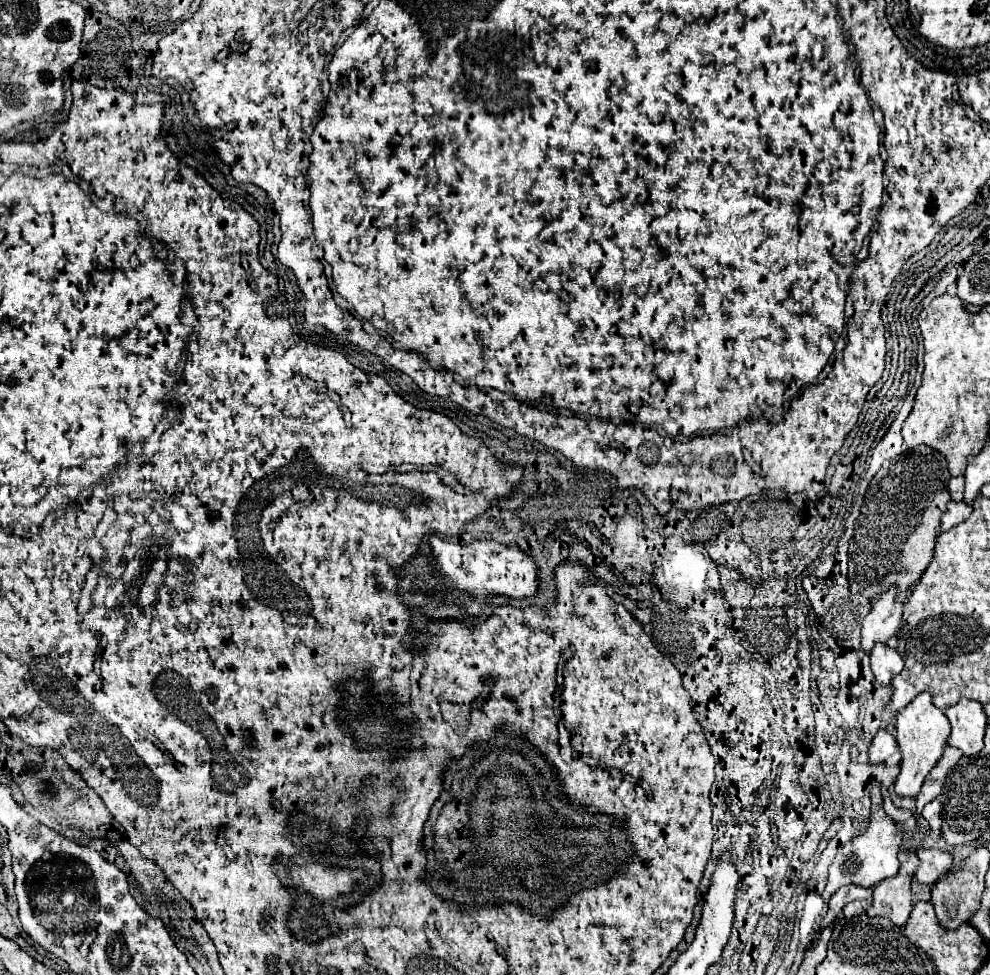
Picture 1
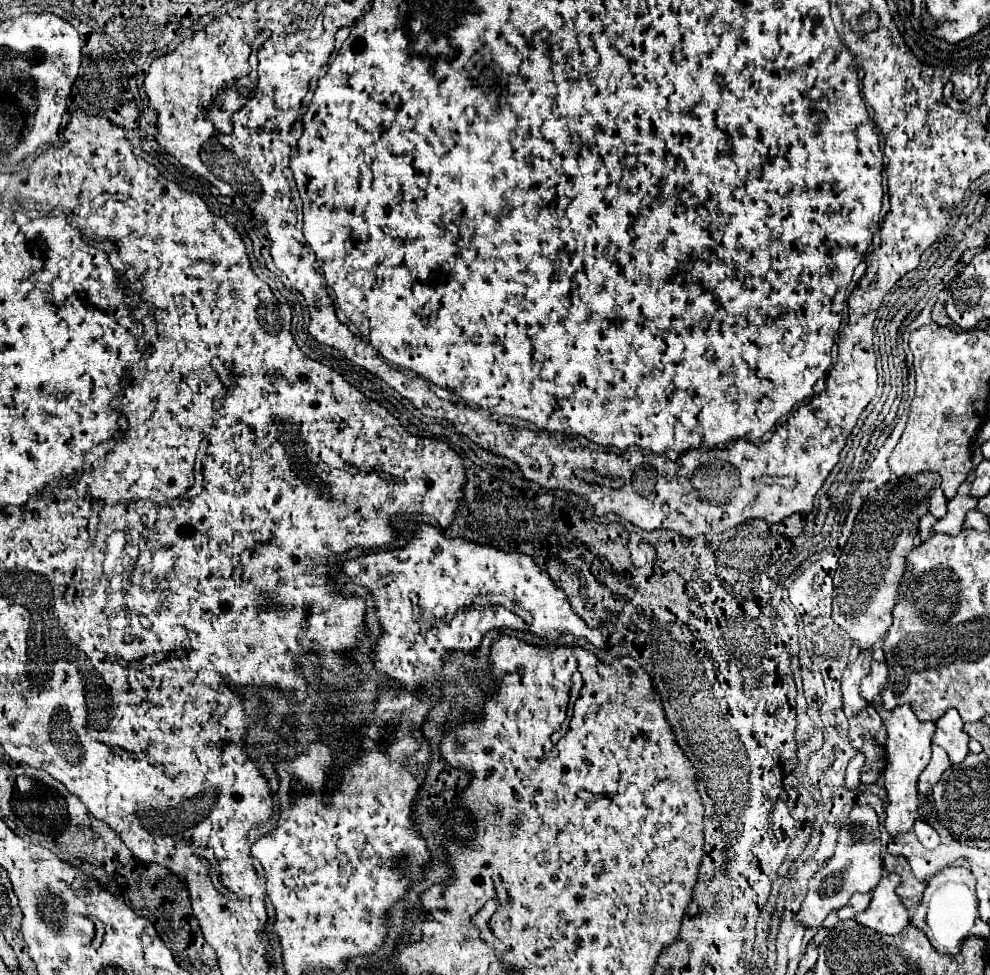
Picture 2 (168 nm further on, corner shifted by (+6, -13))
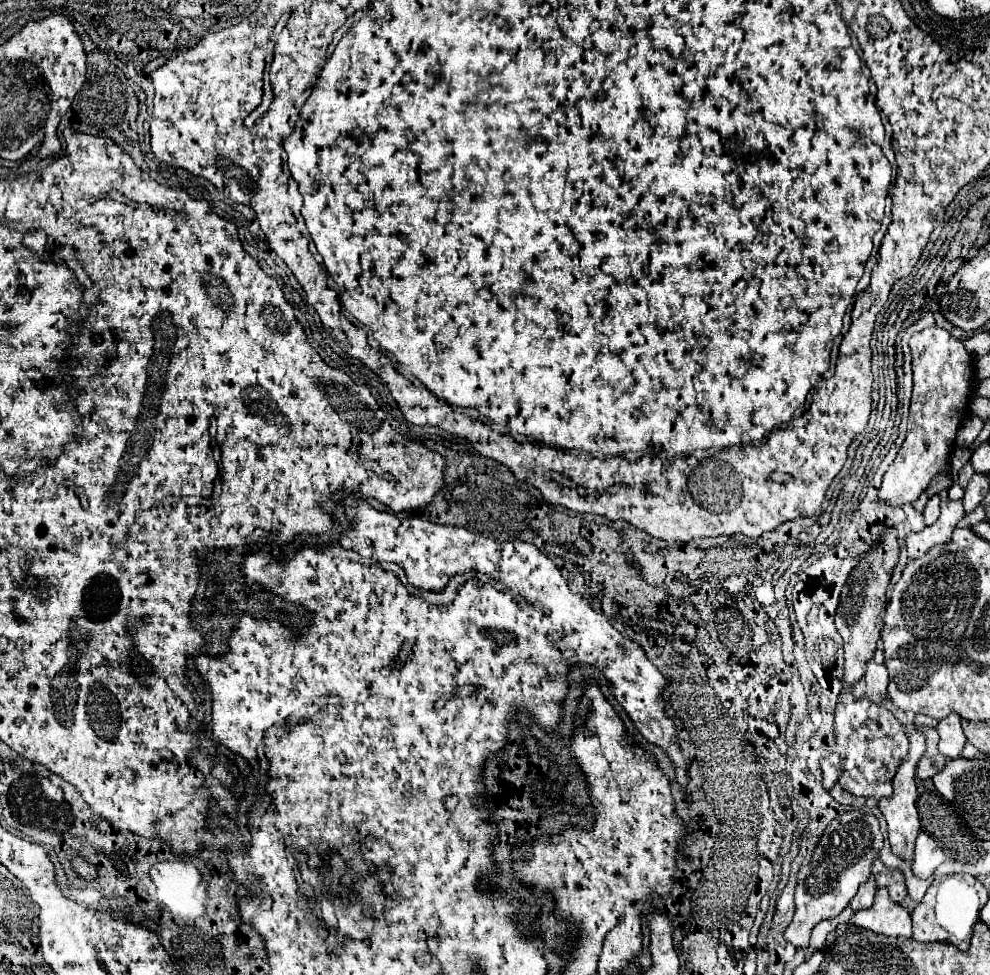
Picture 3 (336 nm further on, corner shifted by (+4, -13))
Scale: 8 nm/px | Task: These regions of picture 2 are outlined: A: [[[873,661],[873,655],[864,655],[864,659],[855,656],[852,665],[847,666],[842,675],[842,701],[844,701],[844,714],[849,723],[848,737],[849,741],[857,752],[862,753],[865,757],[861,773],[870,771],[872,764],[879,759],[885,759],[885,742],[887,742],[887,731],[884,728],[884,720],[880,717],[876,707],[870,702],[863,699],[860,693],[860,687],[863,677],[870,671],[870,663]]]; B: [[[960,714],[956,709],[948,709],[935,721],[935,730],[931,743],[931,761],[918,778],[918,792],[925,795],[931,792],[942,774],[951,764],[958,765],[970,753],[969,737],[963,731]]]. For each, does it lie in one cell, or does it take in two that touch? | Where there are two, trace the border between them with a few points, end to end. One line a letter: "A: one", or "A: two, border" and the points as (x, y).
A: one
B: two, border (933, 743), (937, 744), (946, 753), (951, 763)

